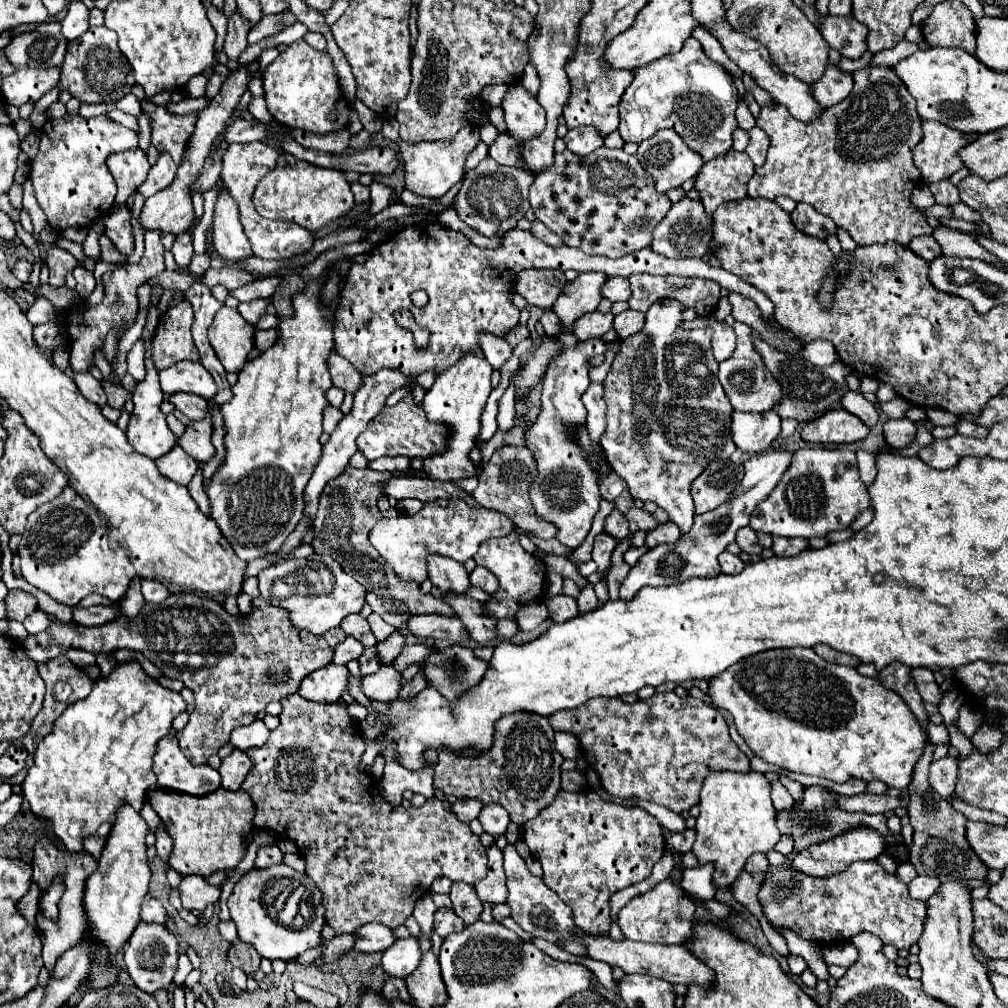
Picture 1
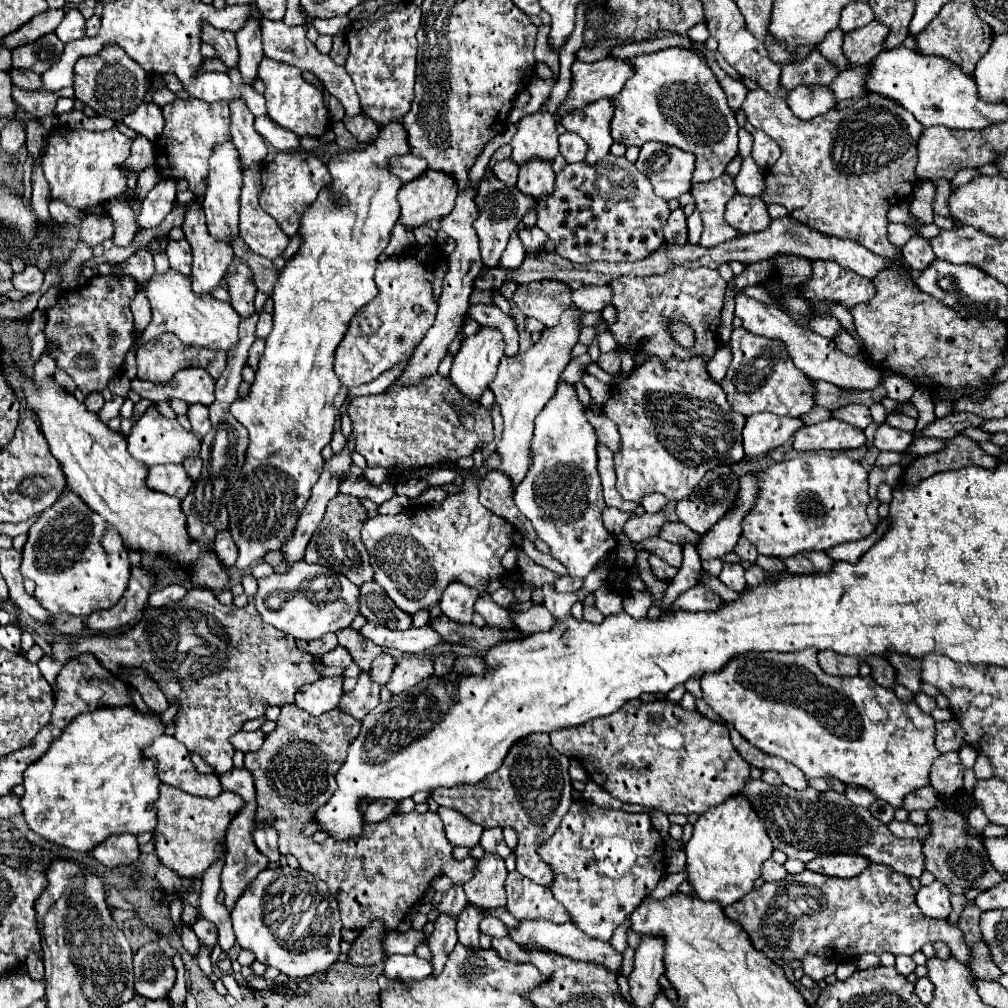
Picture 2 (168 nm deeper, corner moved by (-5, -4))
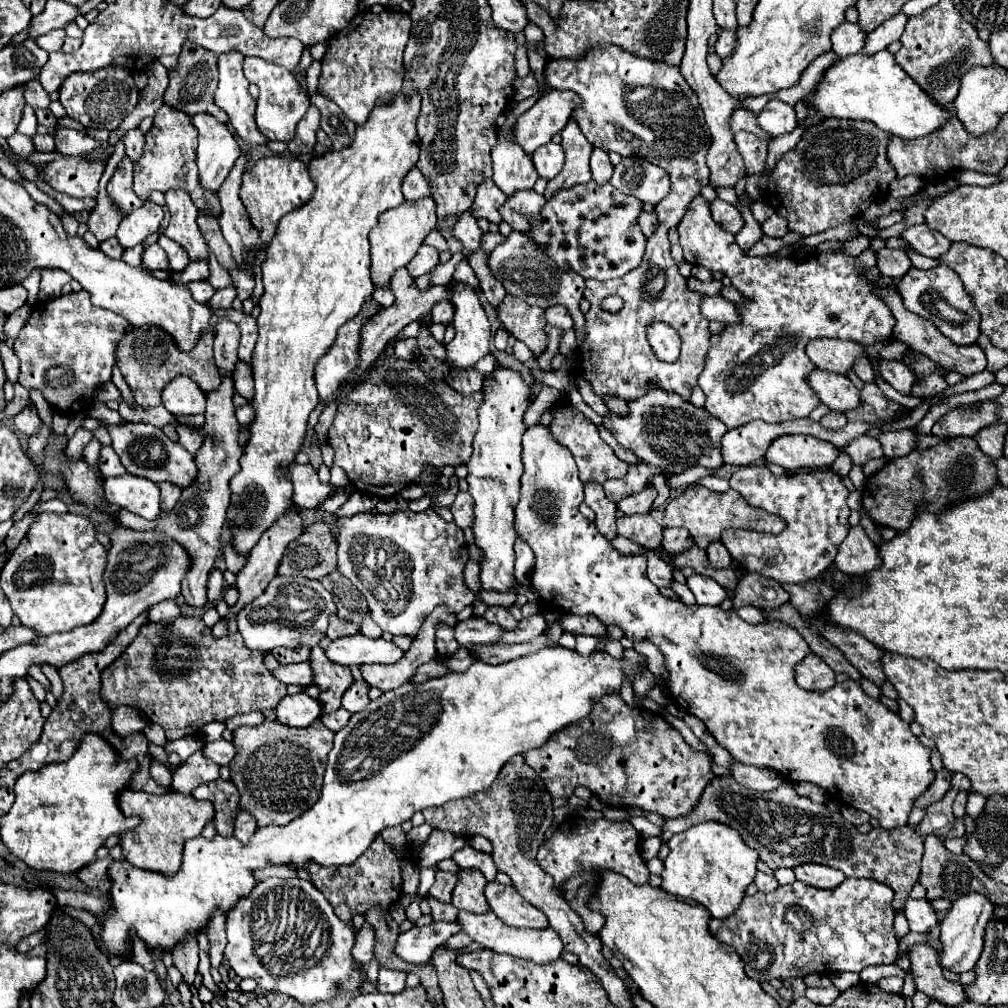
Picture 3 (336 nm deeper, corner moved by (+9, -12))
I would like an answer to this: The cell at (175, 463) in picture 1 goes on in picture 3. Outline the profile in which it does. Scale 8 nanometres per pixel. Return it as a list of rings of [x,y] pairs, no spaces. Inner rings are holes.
[[[133,474],[107,478],[103,492],[105,498],[121,510],[145,520],[155,520],[159,516],[159,486],[151,480],[143,480]]]

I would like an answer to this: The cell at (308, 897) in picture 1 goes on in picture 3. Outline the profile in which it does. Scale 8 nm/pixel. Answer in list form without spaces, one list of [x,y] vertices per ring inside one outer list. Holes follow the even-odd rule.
[[[269,878],[259,882],[253,892],[243,898],[227,916],[227,948],[225,958],[239,978],[253,978],[259,988],[281,992],[295,998],[303,1006],[331,1002],[341,992],[357,992],[363,986],[363,966],[351,956],[355,944],[353,922],[343,922],[335,916],[327,898],[307,880]]]

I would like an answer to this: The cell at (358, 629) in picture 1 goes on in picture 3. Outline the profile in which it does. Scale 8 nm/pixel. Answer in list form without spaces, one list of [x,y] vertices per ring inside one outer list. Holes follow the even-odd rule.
[[[321,646],[311,648],[311,668],[313,668],[313,684],[319,688],[319,704],[321,714],[333,712],[341,706],[341,696],[353,684],[349,666],[333,664]]]

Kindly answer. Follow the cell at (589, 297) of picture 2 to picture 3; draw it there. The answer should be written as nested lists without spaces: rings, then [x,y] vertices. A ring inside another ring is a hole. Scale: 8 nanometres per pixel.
[[[553,306],[553,308],[547,308],[545,312],[545,318],[551,326],[557,326],[557,328],[573,328],[573,320],[569,316],[569,312],[563,308],[563,306]]]

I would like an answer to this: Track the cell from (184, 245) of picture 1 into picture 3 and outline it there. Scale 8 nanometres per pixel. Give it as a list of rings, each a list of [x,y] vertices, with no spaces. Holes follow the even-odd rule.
[[[151,244],[145,248],[143,252],[143,266],[149,270],[167,270],[169,268],[169,260],[165,250],[159,244]]]

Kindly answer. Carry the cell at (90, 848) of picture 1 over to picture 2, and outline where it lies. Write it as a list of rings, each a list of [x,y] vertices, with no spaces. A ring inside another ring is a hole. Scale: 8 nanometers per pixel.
[[[133,834],[109,836],[103,844],[93,848],[93,856],[109,868],[117,868],[121,864],[131,864],[139,856],[139,846]]]

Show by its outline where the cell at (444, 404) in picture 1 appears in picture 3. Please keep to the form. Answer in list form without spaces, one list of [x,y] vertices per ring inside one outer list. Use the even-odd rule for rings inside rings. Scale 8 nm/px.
[[[451,280],[447,284],[451,288],[451,296],[449,302],[455,308],[453,314],[453,328],[455,328],[455,338],[447,344],[447,362],[455,368],[473,368],[473,364],[477,360],[481,360],[483,356],[487,356],[491,352],[491,330],[489,330],[489,320],[485,316],[485,310],[473,290],[473,286],[465,284],[465,282],[457,282]]]

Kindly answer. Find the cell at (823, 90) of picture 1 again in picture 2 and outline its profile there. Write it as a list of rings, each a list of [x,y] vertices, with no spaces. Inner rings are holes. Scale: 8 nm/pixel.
[[[797,86],[787,100],[789,108],[795,116],[809,120],[817,114],[827,114],[831,108],[837,106],[835,96],[831,96],[829,86]]]

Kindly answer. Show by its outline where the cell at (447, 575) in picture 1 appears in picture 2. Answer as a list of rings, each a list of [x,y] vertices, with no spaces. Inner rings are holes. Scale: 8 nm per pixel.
[[[451,582],[449,588],[443,592],[441,598],[441,610],[445,616],[449,616],[455,622],[461,624],[471,624],[473,618],[473,604],[477,602],[479,592],[475,592],[473,588],[467,588],[465,584],[459,582]]]

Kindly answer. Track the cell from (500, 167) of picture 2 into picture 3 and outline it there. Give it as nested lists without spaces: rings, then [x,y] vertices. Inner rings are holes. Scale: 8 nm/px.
[[[489,178],[483,184],[477,186],[477,196],[475,196],[475,204],[469,208],[473,218],[487,218],[489,222],[499,224],[501,216],[499,216],[499,206],[505,202],[505,194],[495,186],[495,182]]]

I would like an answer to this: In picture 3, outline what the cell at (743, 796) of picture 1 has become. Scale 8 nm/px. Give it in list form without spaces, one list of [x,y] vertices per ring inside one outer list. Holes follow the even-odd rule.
[[[703,822],[681,834],[675,834],[669,842],[669,856],[663,860],[661,888],[673,896],[693,900],[709,910],[713,918],[727,918],[745,896],[745,888],[757,874],[757,852],[749,848],[739,832],[719,822]]]

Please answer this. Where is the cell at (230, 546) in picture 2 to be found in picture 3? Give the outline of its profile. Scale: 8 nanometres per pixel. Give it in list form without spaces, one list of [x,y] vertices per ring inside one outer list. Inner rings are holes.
[[[211,572],[209,582],[207,582],[209,604],[215,604],[221,598],[221,592],[223,592],[223,576],[221,576],[221,572]]]

